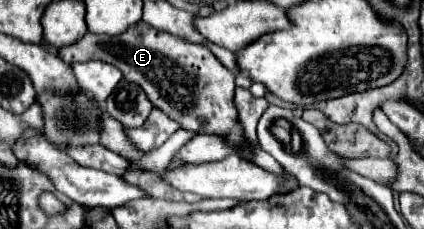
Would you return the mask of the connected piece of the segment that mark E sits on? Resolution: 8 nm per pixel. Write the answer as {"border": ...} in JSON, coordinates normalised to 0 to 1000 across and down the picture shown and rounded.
{"border":[[[330,92],[325,109],[311,109],[269,162],[203,144],[189,179],[137,214],[137,249],[160,284],[212,258],[236,258],[274,284],[292,345],[325,362],[354,424],[358,459],[387,485],[429,563],[462,590],[514,590],[533,607],[533,624],[552,642],[571,694],[599,694],[552,459],[552,319],[538,310],[486,197],[448,188],[429,162],[373,135]]]}

